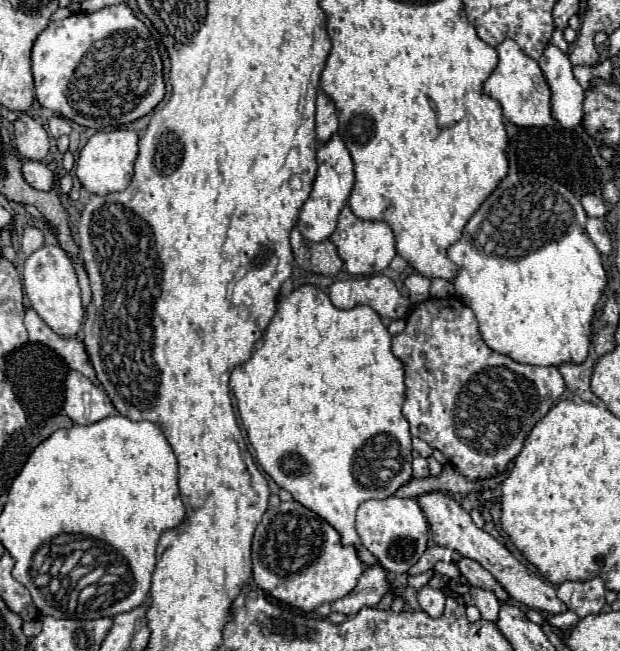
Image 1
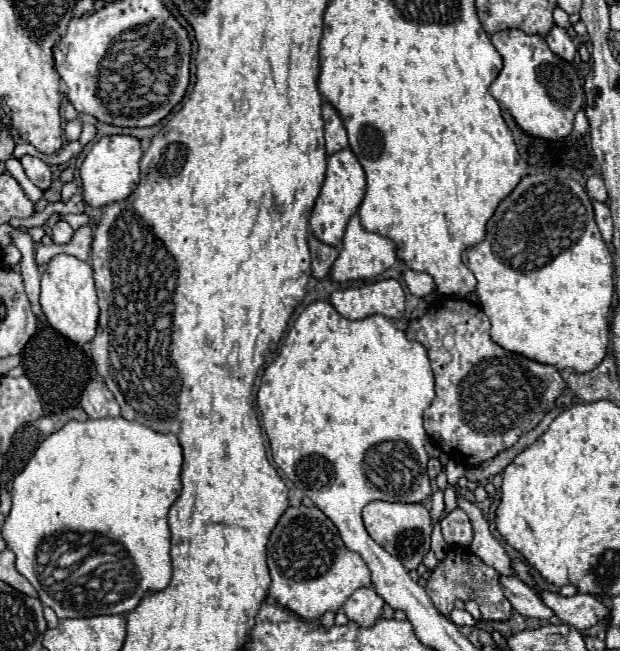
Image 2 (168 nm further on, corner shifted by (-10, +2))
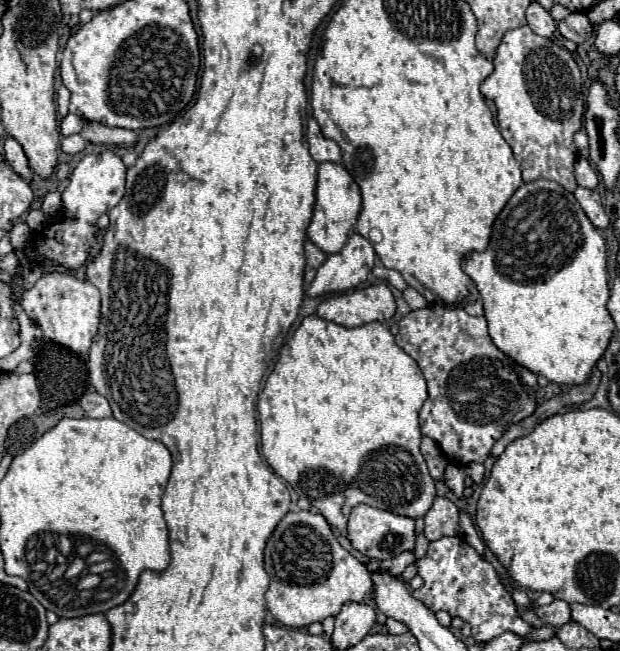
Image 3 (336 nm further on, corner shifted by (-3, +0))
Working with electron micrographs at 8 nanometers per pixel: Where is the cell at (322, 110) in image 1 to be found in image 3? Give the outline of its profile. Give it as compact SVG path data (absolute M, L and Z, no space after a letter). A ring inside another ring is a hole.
M311 117L309 119L309 125L307 125L307 143L309 143L309 151L311 151L311 157L317 161L317 163L325 163L325 161L331 161L331 163L341 163L341 149L335 141L331 139L325 139L317 121Z

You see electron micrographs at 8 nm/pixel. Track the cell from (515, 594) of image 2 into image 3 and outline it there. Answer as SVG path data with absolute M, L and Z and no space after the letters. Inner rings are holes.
M555 599L553 603L545 605L545 607L539 607L537 609L537 615L543 623L547 625L553 625L553 627L561 627L565 623L571 623L571 607L567 601L561 601L561 599Z

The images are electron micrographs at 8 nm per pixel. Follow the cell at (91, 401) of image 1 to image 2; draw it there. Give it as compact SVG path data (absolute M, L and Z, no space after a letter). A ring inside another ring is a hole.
M90 381L80 397L80 407L86 411L90 419L104 419L104 417L118 417L120 407L104 385L104 381Z

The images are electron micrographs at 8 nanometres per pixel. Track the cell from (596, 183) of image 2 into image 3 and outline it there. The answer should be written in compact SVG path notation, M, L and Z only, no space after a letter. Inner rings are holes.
M579 157L575 161L575 179L581 187L587 187L587 189L595 189L597 183L599 183L599 177L597 177L597 171L591 167L589 159L585 157Z

